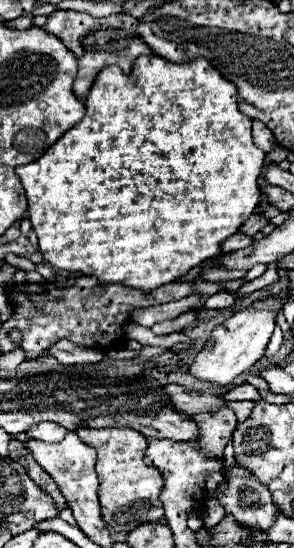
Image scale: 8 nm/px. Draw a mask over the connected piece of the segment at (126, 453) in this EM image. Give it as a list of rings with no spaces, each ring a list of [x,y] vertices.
[[[109,428],[109,430],[77,430],[79,438],[97,450],[95,470],[99,474],[99,502],[105,524],[115,532],[129,532],[131,528],[163,518],[163,506],[159,502],[159,492],[163,488],[163,476],[157,468],[143,462],[147,448],[145,436],[137,434],[133,428]]]

